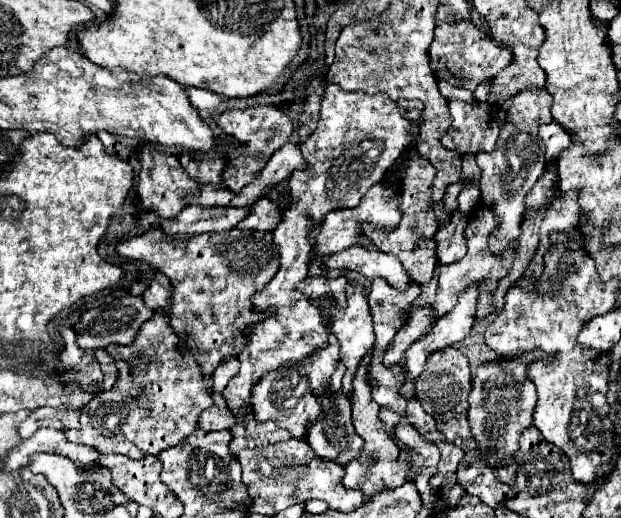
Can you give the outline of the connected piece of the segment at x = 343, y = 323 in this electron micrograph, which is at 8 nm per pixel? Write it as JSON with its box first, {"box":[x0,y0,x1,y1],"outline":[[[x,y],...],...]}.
{"box":[333,283,375,393],"outline":[[[349,283],[347,285],[347,307],[333,307],[333,333],[341,343],[341,361],[347,367],[343,377],[343,389],[351,393],[353,377],[359,367],[359,361],[371,351],[375,333],[373,321],[369,315],[369,305],[365,297],[365,289]]]}

